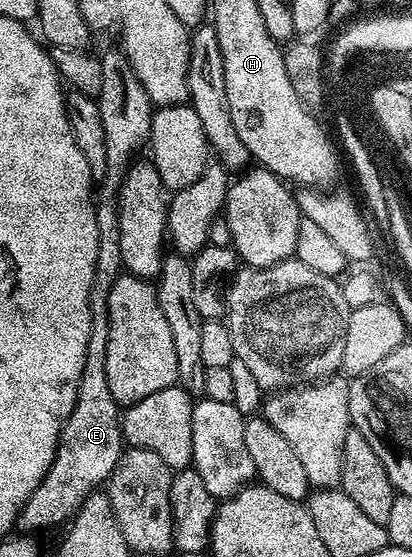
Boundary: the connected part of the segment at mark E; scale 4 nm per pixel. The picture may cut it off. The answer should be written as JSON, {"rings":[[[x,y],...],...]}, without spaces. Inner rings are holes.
{"rings":[[[122,51],[101,53],[100,59],[104,70],[104,86],[100,86],[100,94],[96,99],[100,122],[104,122],[104,138],[108,142],[108,162],[106,175],[101,177],[96,188],[94,206],[98,241],[96,270],[90,291],[88,350],[84,358],[84,370],[80,374],[80,386],[76,390],[76,406],[72,406],[72,414],[68,414],[60,430],[54,457],[40,486],[32,490],[32,498],[28,498],[16,521],[19,529],[30,534],[37,533],[37,528],[54,528],[62,523],[65,525],[78,511],[78,507],[90,497],[91,492],[109,481],[112,470],[124,451],[122,412],[116,398],[112,398],[112,389],[108,386],[108,374],[104,367],[108,358],[108,294],[116,278],[124,272],[118,241],[118,199],[127,170],[141,153],[138,151],[147,147],[156,106],[148,98],[148,90],[140,86]]]}

